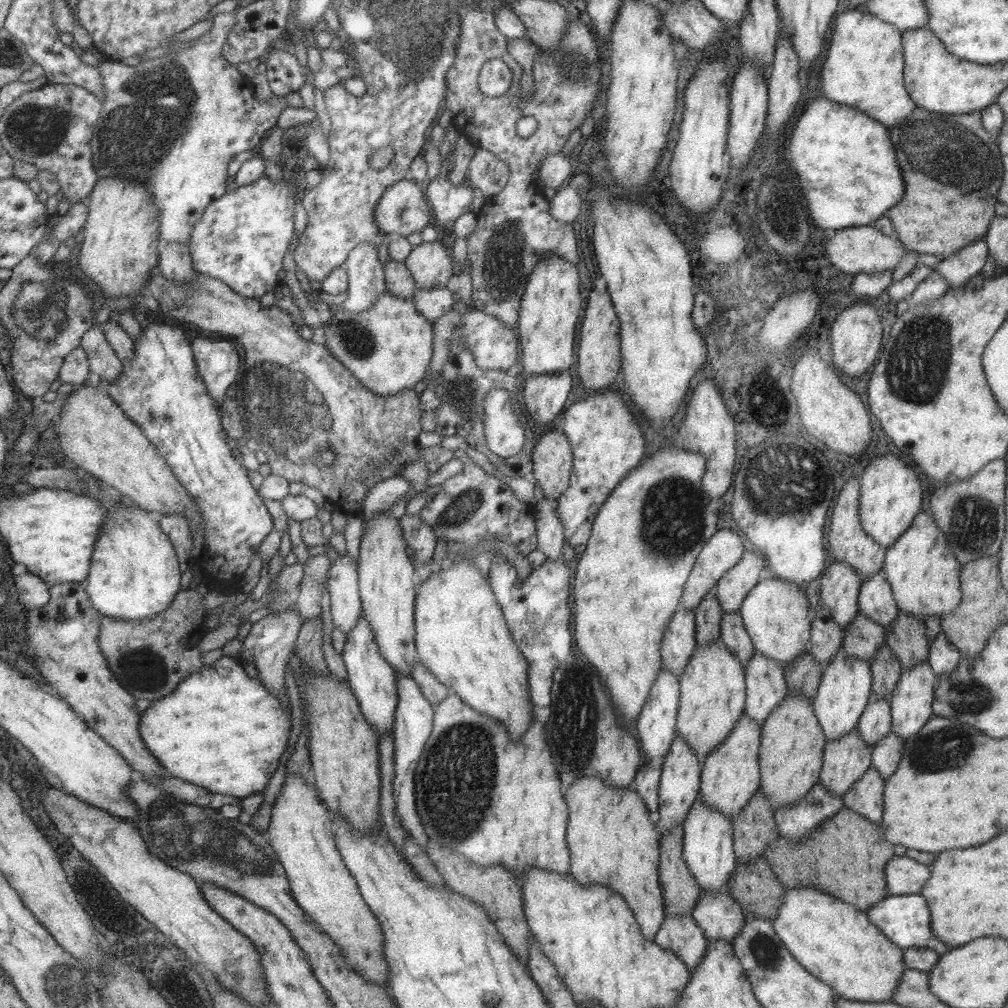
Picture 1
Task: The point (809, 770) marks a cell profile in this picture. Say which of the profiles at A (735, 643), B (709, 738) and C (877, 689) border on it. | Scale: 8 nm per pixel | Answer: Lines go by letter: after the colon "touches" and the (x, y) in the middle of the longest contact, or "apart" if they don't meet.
A: apart
B: apart
C: apart

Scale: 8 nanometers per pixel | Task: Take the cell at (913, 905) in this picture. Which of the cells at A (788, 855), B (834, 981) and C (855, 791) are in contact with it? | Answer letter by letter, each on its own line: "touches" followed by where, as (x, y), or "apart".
A: touches (876, 901)
B: touches (880, 932)
C: apart

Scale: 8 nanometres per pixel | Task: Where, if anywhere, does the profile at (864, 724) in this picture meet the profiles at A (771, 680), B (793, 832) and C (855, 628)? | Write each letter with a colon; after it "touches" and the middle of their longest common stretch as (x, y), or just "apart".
A: apart
B: apart
C: apart

